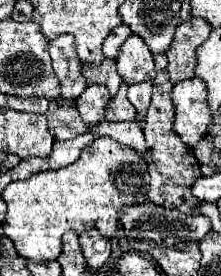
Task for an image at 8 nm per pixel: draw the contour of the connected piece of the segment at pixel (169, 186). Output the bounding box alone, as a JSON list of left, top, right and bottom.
[145,54,201,214]

